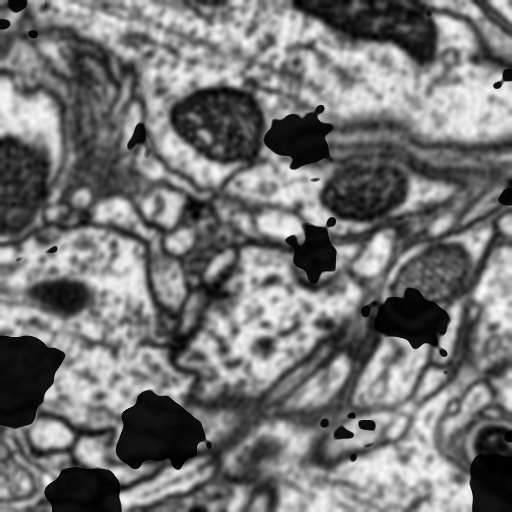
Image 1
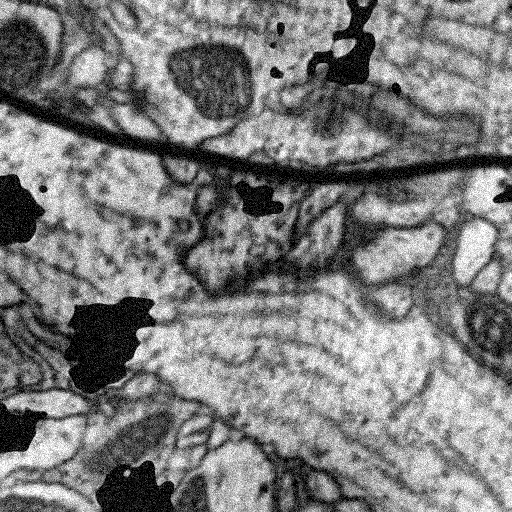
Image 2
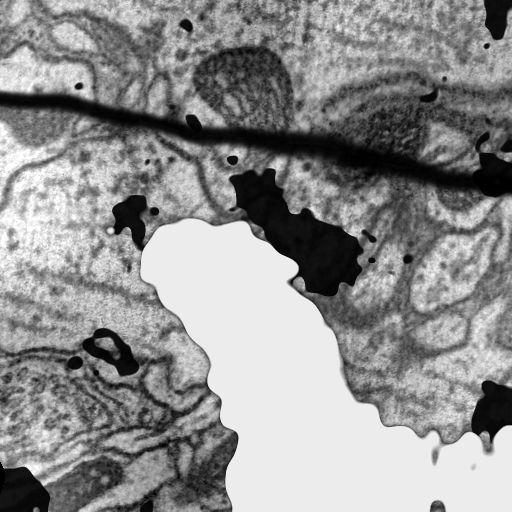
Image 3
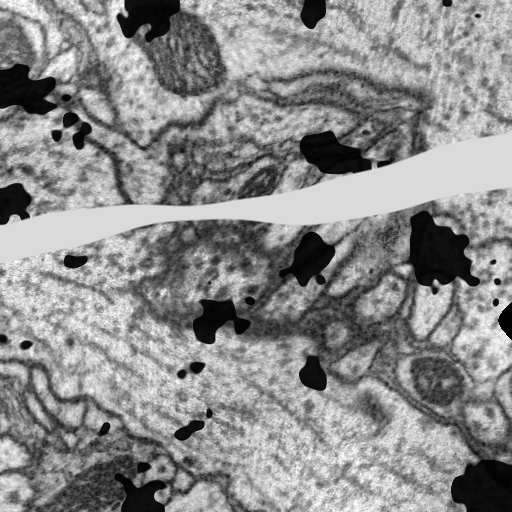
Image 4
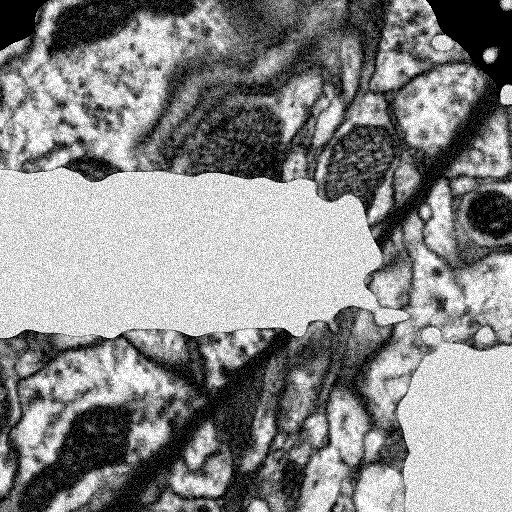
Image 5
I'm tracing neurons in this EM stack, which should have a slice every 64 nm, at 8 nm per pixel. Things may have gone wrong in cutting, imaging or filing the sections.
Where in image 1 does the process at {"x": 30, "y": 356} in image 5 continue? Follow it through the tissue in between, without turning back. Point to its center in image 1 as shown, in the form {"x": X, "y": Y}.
{"x": 53, "y": 214}

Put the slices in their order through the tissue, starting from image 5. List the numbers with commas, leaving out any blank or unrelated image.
5, 1, 3, 2, 4

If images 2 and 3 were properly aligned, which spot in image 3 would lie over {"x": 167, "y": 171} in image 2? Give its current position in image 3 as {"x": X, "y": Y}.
{"x": 217, "y": 200}

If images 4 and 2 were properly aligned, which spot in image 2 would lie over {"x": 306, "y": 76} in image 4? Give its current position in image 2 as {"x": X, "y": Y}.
{"x": 316, "y": 86}

